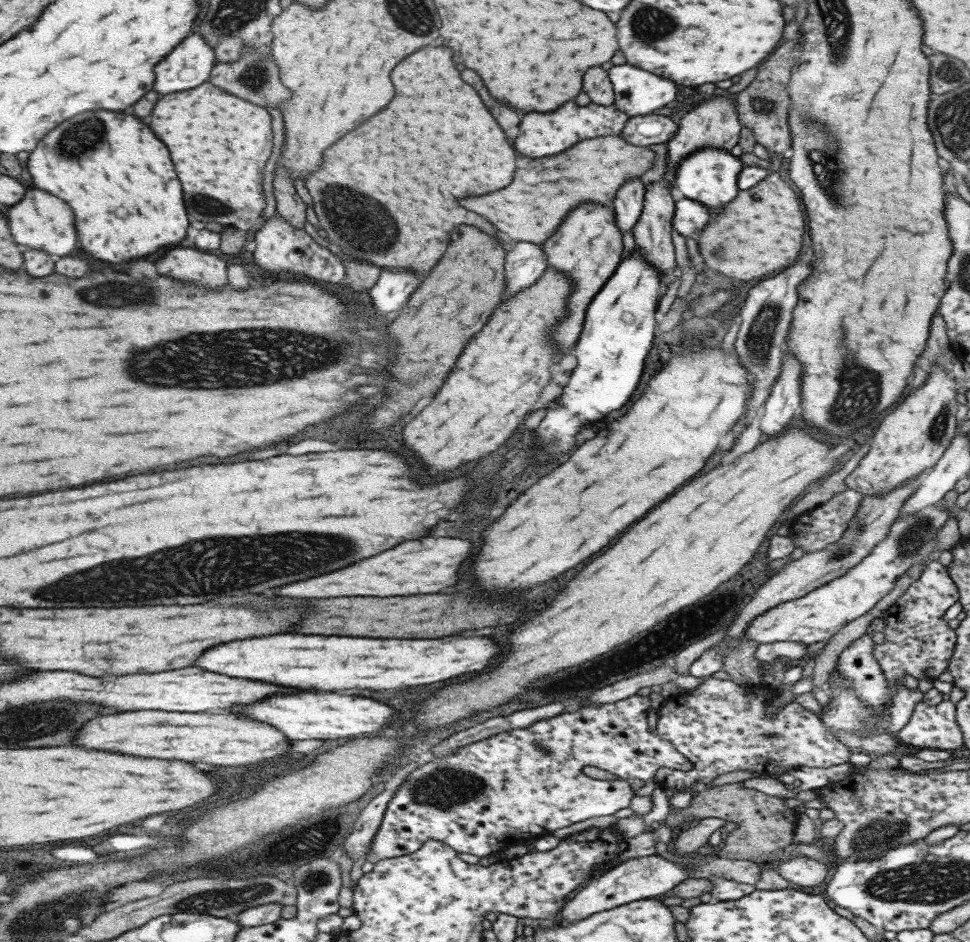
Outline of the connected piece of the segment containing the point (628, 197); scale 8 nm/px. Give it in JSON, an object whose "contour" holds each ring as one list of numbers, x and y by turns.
{"contour":[[630,178,616,190,613,210,615,226,621,236,625,232,632,232,642,209,643,197,644,184,640,178]]}

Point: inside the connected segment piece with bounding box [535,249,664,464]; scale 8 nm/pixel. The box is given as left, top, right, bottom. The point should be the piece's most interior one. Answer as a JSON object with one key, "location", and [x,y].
{"location":[617,332]}

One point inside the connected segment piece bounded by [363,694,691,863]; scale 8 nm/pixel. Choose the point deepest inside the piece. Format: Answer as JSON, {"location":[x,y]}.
{"location":[521,784]}

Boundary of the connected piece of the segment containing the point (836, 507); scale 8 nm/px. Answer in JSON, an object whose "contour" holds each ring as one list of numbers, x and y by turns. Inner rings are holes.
{"contour":[[846,488,827,502,791,519,789,538,794,548,799,547,806,553,839,540,861,498,861,493]]}

